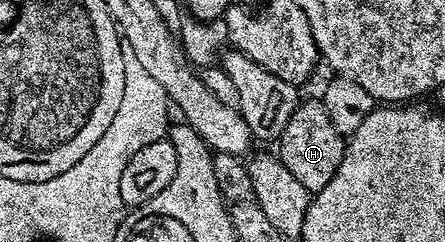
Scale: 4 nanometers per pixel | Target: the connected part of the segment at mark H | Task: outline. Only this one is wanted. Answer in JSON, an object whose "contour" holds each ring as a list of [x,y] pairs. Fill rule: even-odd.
{"contour":[[[325,101],[306,102],[286,122],[282,130],[282,143],[276,149],[284,168],[296,178],[299,187],[310,192],[323,190],[340,168],[340,160],[346,151],[347,139],[332,124]]]}

